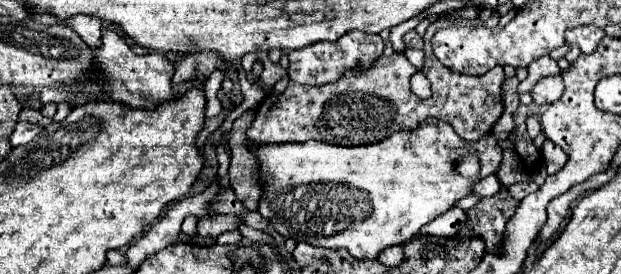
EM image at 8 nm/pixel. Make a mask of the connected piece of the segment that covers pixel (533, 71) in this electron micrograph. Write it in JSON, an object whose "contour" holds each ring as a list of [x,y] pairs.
{"contour":[[[544,56],[536,62],[532,62],[527,68],[528,76],[525,80],[520,82],[518,86],[519,94],[531,92],[533,86],[544,76],[554,76],[554,74],[560,74],[560,68],[556,64],[556,60],[552,60],[550,56]]]}

